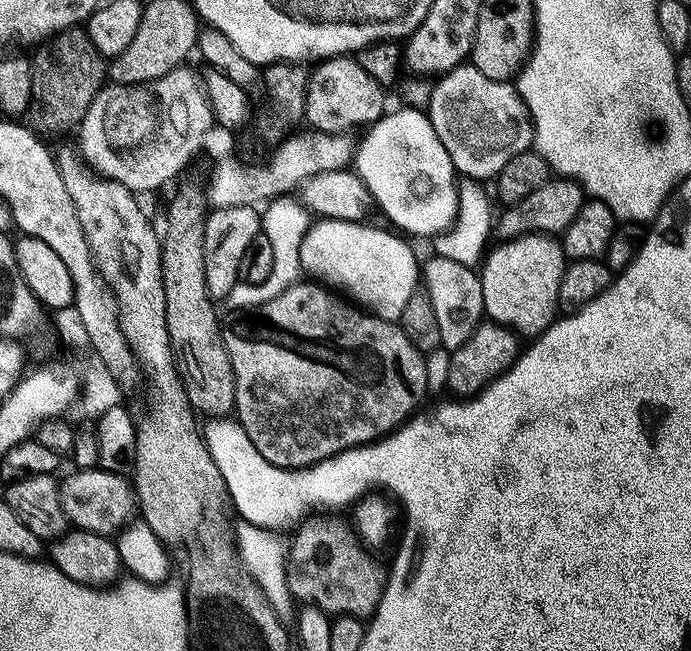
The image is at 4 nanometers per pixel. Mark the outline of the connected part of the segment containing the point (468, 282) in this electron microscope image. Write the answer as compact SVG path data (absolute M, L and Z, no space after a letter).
M433 255L432 260L423 261L422 288L430 298L430 306L434 306L434 318L438 320L438 334L441 345L451 350L462 346L470 334L485 319L484 303L482 302L482 282L473 269L450 258Z

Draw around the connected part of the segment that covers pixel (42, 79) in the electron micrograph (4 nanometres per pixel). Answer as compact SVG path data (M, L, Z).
M83 27L65 28L63 32L43 41L31 57L32 97L30 127L37 134L44 132L68 132L79 129L90 102L101 95L100 92L100 51L88 37Z

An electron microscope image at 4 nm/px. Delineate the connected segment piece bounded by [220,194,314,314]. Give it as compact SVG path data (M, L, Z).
M290 194L277 195L261 211L261 233L272 243L272 251L274 251L274 265L270 276L264 282L258 284L237 281L230 293L226 294L220 302L223 313L237 312L268 302L301 279L303 271L300 264L300 243L314 220L311 213L300 203L297 197L286 195Z

